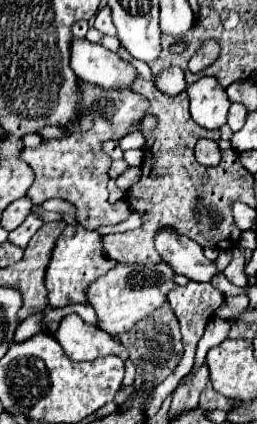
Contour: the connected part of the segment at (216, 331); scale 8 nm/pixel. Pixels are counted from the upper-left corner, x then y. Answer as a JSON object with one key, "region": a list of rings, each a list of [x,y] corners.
{"region":[[[212,317],[209,320],[196,349],[194,366],[188,375],[180,381],[180,383],[191,378],[194,375],[194,372],[196,372],[196,370],[205,363],[207,351],[224,341],[228,337],[230,328],[231,324],[227,320],[218,317]]]}

